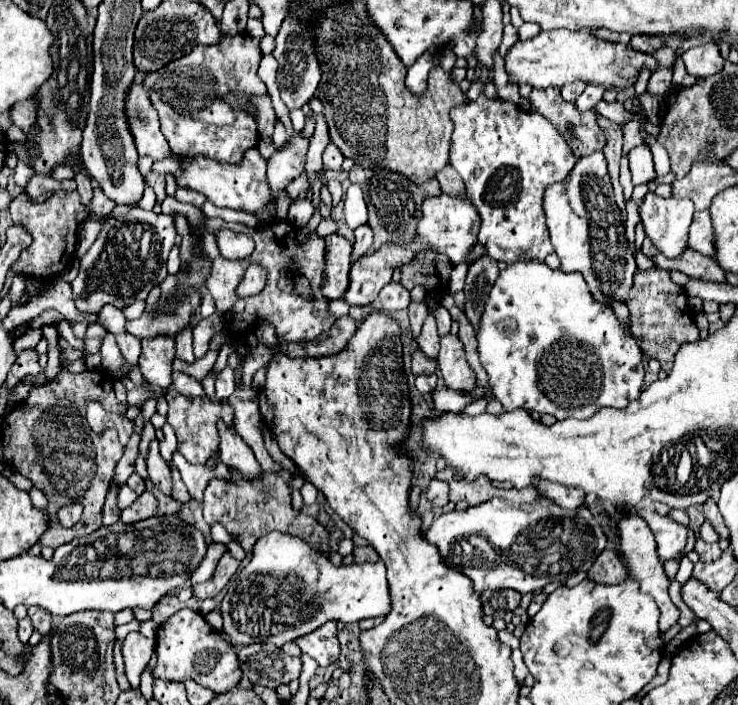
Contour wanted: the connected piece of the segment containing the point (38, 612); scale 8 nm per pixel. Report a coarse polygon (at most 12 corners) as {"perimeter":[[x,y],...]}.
{"perimeter":[[38,606],[28,608],[28,616],[42,636],[50,632],[52,616]]}

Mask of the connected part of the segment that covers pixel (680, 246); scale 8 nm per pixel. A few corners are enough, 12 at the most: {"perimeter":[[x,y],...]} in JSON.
{"perimeter":[[646,194],[640,218],[666,258],[688,248],[688,198]]}

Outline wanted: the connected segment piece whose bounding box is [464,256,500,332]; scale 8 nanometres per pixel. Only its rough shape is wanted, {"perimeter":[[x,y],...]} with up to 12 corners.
{"perimeter":[[492,258],[470,264],[464,314],[474,332],[498,266]]}

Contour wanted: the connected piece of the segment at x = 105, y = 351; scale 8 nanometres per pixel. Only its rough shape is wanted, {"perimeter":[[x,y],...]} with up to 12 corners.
{"perimeter":[[110,332],[104,336],[100,354],[108,372],[124,364]]}

